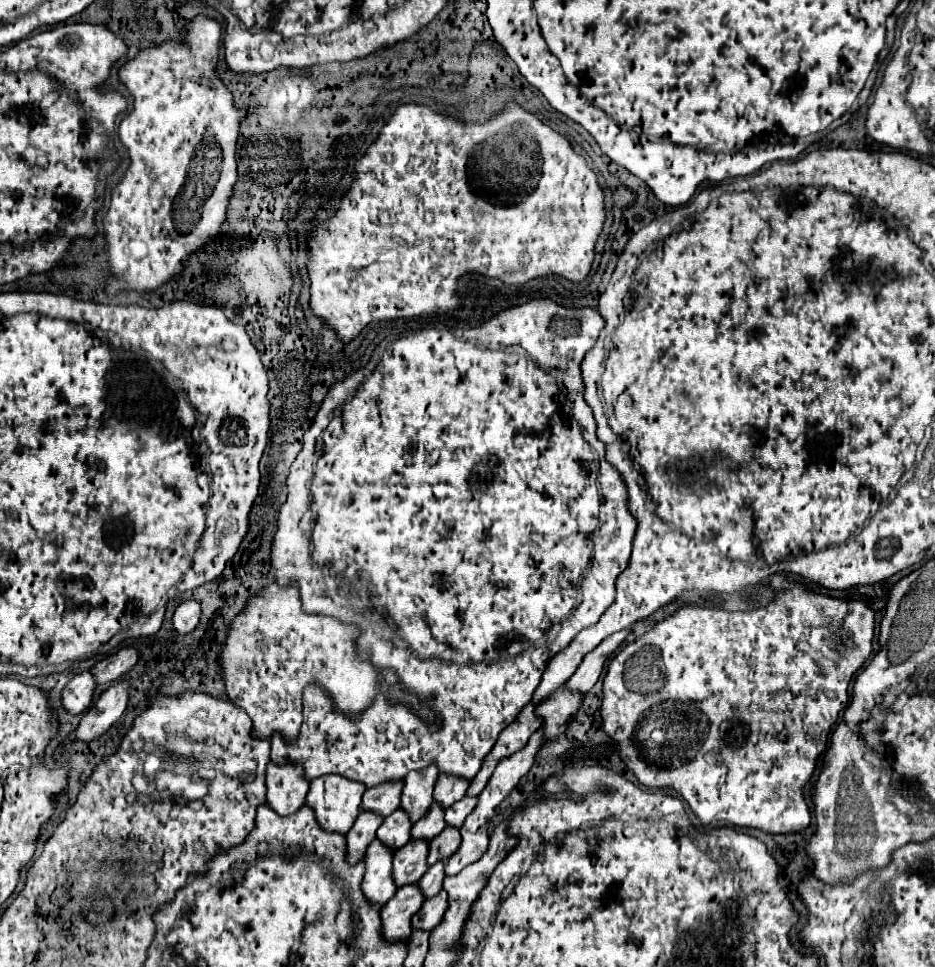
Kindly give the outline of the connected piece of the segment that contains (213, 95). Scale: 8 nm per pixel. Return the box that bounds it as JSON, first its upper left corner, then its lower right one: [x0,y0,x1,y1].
[104,15,244,297]

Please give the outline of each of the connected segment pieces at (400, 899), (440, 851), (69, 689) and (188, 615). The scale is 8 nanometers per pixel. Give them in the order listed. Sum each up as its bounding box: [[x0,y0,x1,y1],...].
[[380,885,424,939],[428,827,460,867],[62,671,96,715],[172,601,200,635]]

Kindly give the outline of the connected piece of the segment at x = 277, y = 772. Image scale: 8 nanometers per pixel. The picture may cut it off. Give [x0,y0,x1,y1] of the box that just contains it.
[266,763,308,817]

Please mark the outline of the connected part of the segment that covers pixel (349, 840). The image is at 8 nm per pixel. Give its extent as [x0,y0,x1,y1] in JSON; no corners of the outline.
[346,811,382,865]

